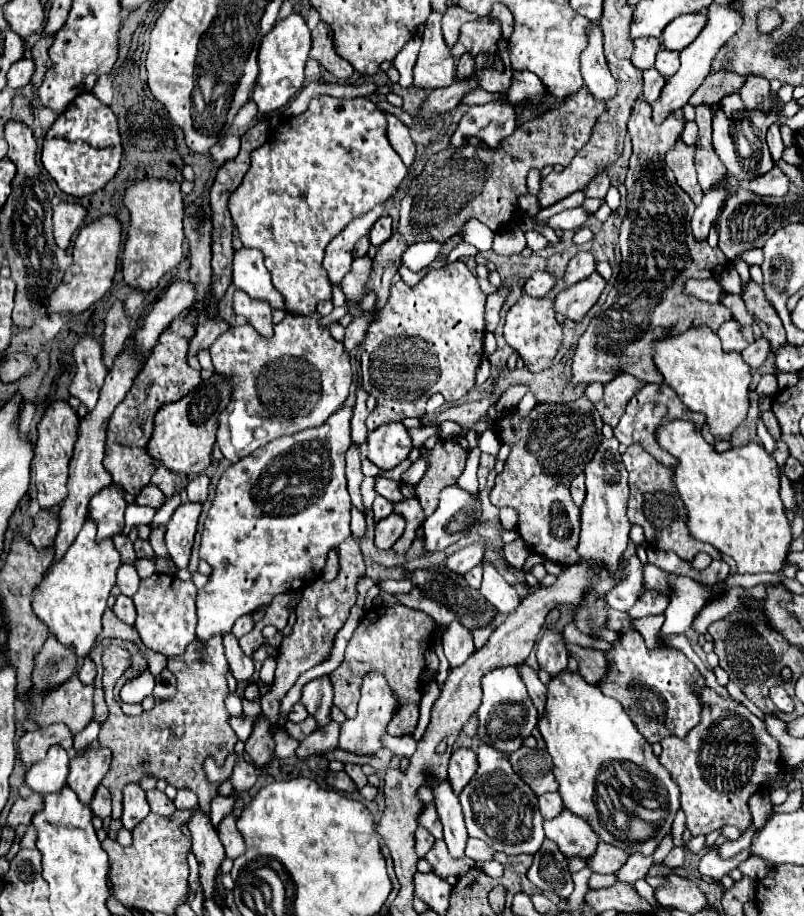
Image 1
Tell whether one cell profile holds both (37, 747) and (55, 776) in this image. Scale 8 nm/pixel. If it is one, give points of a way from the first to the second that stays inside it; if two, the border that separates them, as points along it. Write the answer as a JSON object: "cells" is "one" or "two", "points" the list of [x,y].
{"cells":"two","points":[[26,773],[29,768],[33,767],[33,764],[45,759],[51,746],[59,745],[68,751]]}

